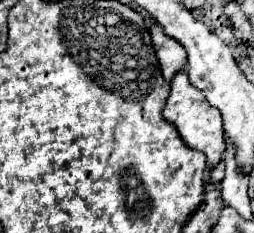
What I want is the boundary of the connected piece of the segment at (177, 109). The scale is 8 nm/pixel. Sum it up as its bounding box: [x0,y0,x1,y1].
[164,72,226,168]

